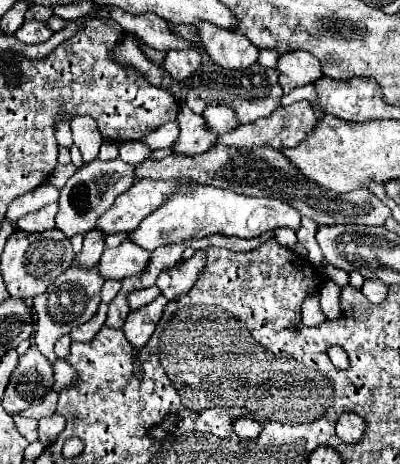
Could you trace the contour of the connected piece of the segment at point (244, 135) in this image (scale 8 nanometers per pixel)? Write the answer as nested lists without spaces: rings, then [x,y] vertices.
[[[298,101],[288,107],[278,107],[276,113],[262,117],[260,121],[254,121],[252,125],[240,125],[232,133],[224,133],[216,139],[216,145],[224,147],[274,147],[274,149],[284,149],[284,147],[296,147],[314,127],[316,127],[316,113],[308,101]]]

